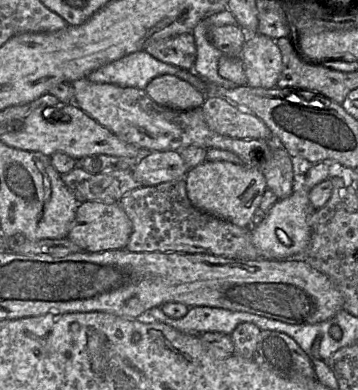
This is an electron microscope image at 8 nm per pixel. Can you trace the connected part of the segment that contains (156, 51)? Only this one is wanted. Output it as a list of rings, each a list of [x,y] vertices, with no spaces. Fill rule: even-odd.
[[[192,32],[150,41],[146,44],[144,51],[157,60],[193,71],[196,44]]]

